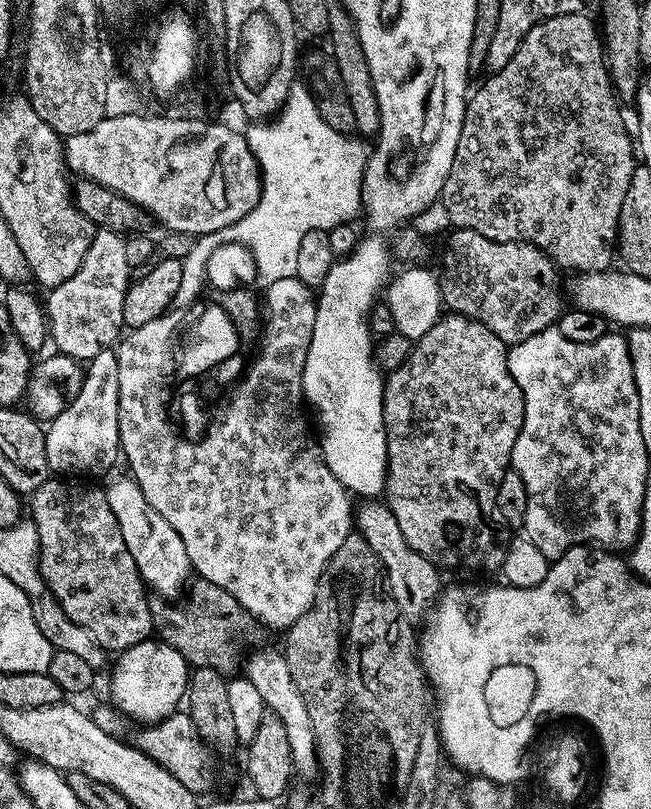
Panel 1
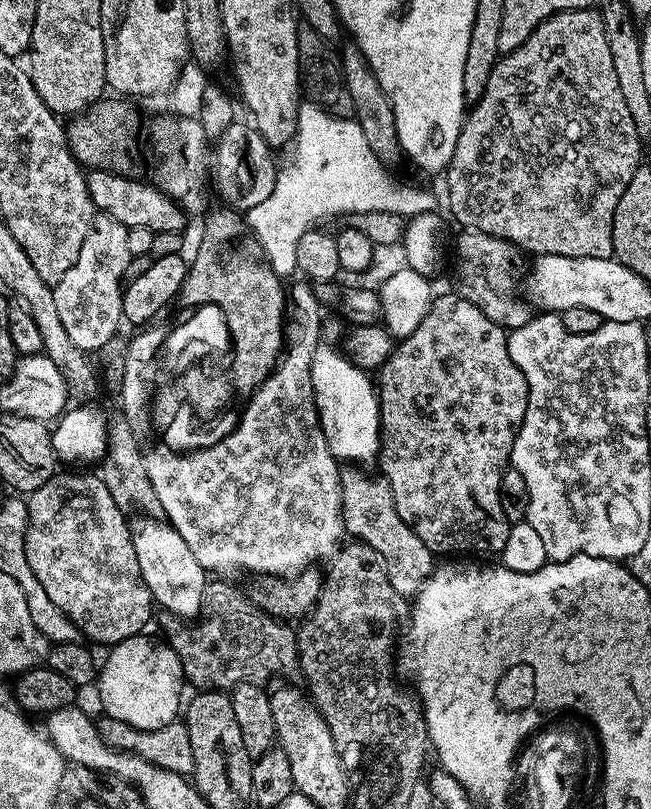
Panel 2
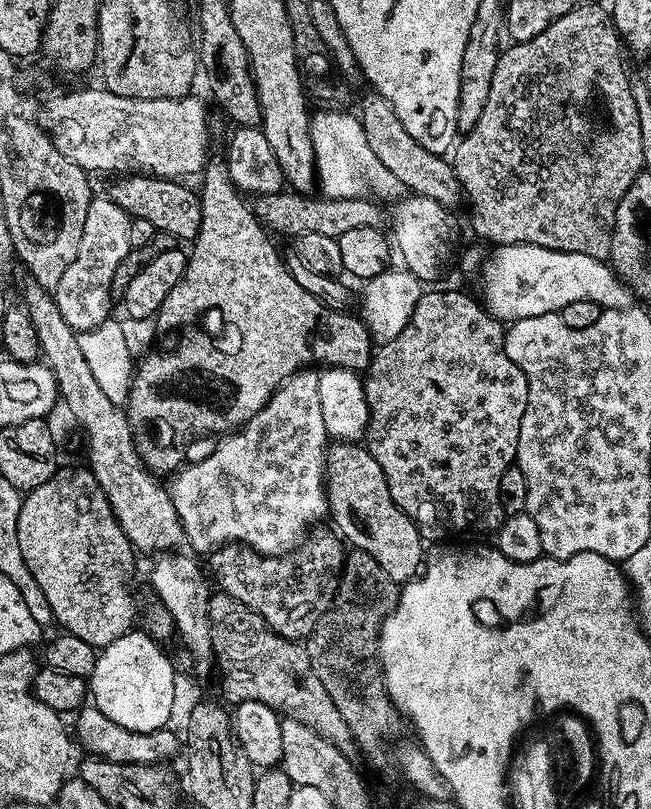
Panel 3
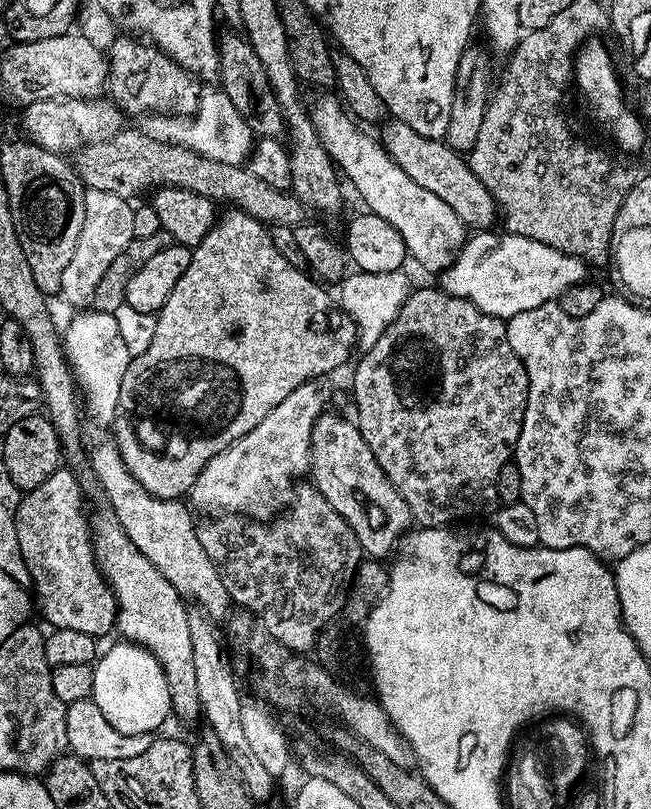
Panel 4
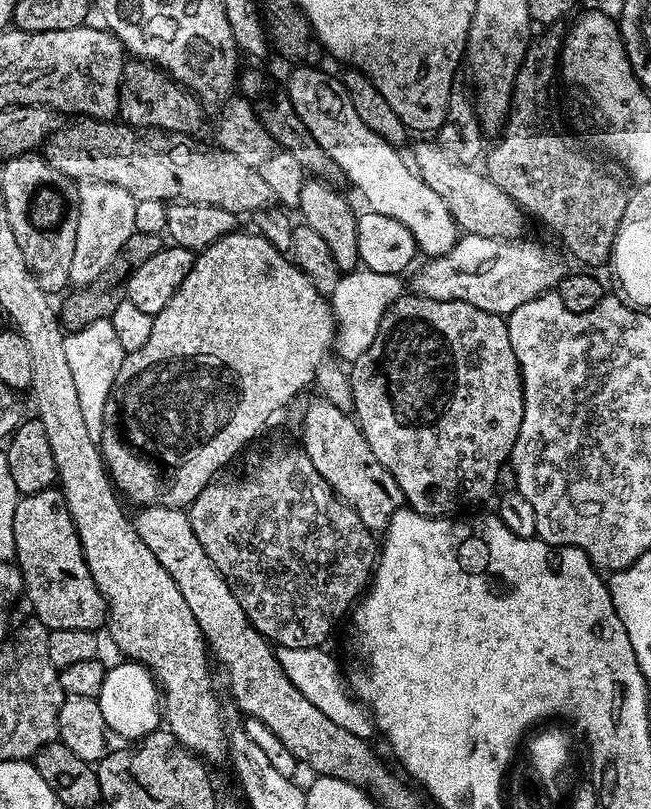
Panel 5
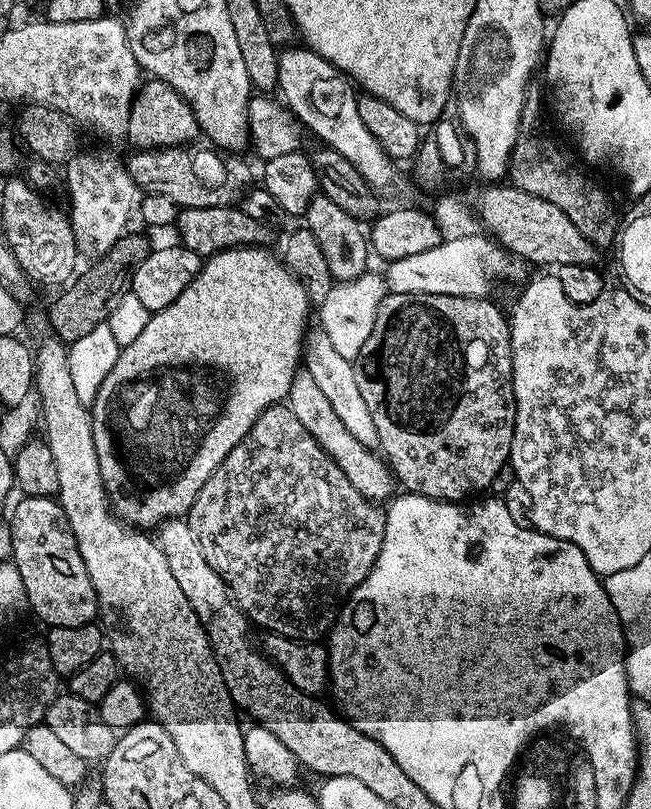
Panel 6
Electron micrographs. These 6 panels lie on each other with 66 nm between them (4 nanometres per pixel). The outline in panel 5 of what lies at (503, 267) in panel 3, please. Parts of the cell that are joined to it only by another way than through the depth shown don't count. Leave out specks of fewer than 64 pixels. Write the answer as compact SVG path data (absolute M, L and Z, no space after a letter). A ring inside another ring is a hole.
M461 235L446 254L431 257L412 280L411 291L435 300L470 302L478 310L507 317L522 302L530 302L559 285L562 269L548 257L544 248L531 244L528 238L499 240L481 236Z

